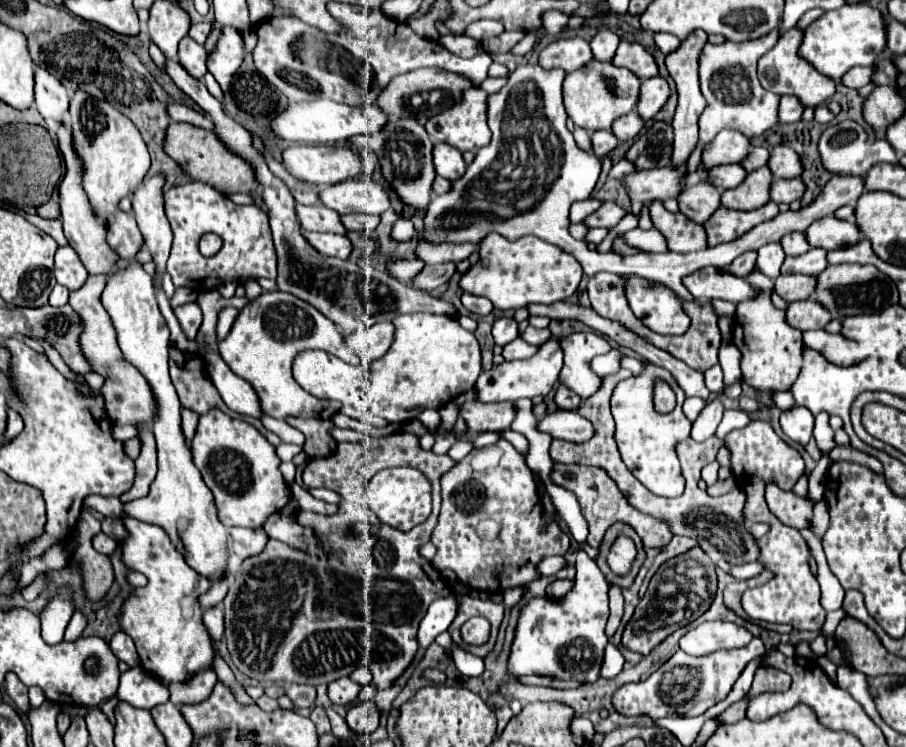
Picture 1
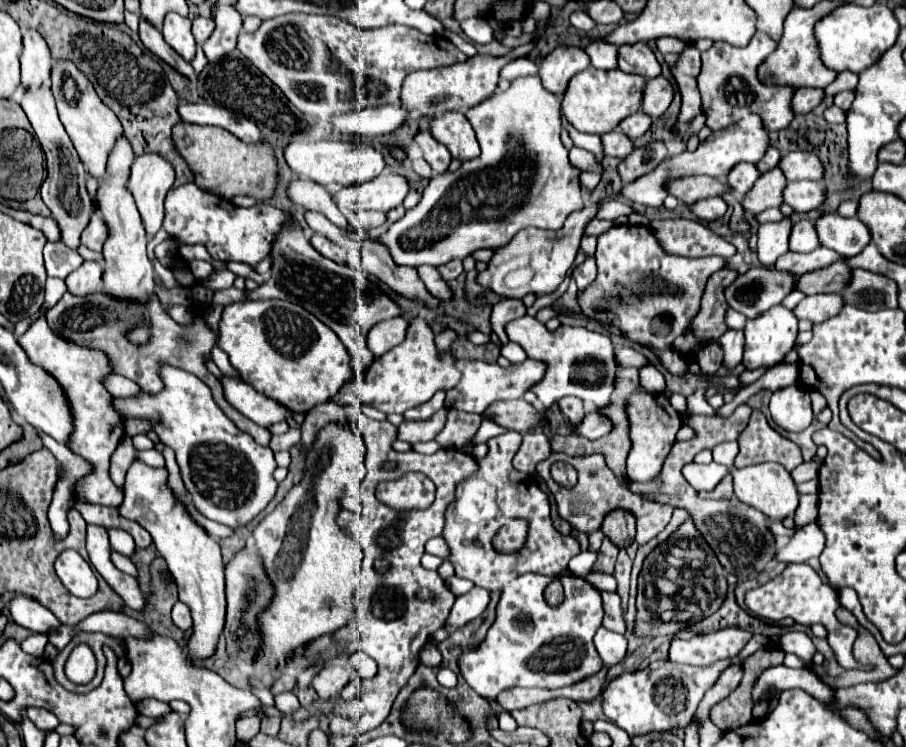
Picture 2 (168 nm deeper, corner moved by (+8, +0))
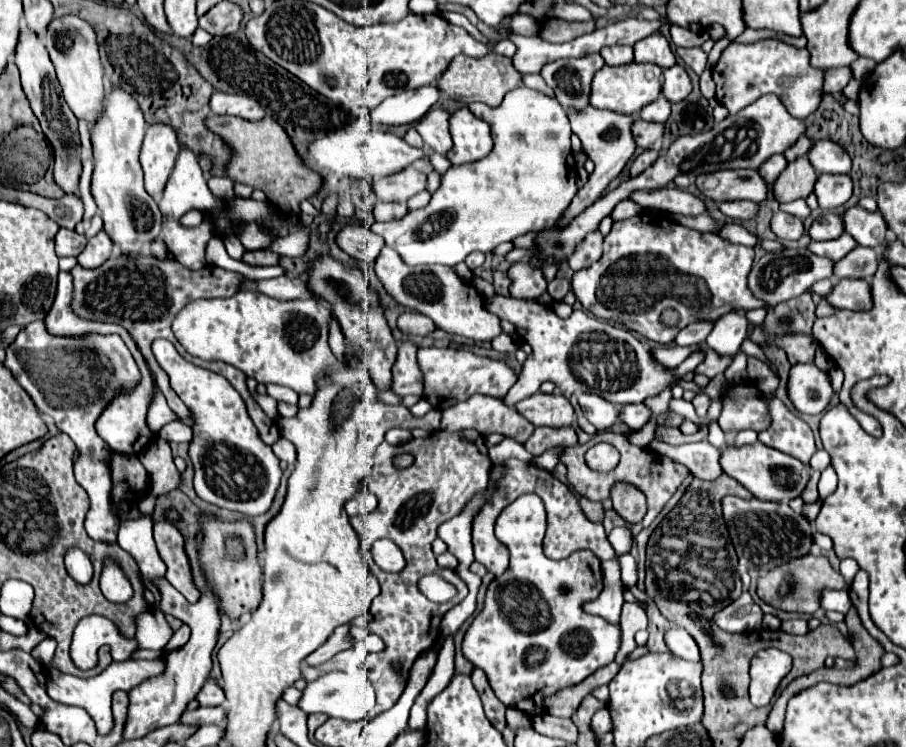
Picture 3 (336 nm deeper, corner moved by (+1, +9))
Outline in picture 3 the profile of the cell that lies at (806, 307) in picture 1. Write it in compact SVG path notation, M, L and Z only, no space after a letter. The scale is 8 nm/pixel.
M840 279L824 299L834 309L870 309L870 285L864 279Z

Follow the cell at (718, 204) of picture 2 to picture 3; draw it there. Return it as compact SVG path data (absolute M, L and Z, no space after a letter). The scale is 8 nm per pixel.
M722 201L722 203L718 203L718 209L724 215L728 215L730 219L740 221L740 219L754 217L758 205L756 203L750 203L750 201Z

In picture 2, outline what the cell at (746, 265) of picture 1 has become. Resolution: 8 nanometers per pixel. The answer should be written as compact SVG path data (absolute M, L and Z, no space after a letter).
M725 268L715 272L705 288L703 294L703 302L701 302L701 310L695 316L695 322L691 322L691 332L695 336L699 336L699 340L707 338L707 340L717 340L719 334L723 334L723 330L729 330L727 324L723 322L725 312L727 312L727 300L723 290L737 278L737 272L733 268Z

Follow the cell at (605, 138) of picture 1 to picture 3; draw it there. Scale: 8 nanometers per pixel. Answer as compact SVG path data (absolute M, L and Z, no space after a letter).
M640 117L634 119L632 123L632 137L636 141L638 147L648 149L652 145L656 145L662 139L662 125L658 123L646 123Z

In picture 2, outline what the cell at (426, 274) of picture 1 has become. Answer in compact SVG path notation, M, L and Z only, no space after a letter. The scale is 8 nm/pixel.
M451 260L445 266L439 266L439 272L443 274L445 280L455 280L463 271L463 262L461 260Z

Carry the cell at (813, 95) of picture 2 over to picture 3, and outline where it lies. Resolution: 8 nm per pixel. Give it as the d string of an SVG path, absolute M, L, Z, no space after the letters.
M842 67L842 69L828 69L824 73L824 87L822 91L824 93L836 93L836 91L842 91L844 85L852 79L852 73L850 73L850 67Z

